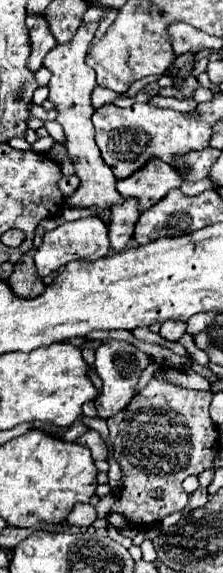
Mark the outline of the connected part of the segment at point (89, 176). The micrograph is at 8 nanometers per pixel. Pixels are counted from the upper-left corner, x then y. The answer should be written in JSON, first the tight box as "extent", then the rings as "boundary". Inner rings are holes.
{"extent":[44,24,120,210],"boundary":[[[82,24],[76,32],[76,36],[64,44],[64,46],[56,46],[52,52],[48,52],[48,56],[44,58],[44,68],[48,68],[52,72],[52,78],[50,78],[50,84],[48,84],[48,90],[50,90],[50,96],[48,100],[56,106],[56,112],[58,112],[58,118],[56,122],[62,124],[64,132],[66,132],[66,148],[68,148],[68,154],[72,158],[72,164],[76,168],[76,176],[80,178],[80,186],[78,190],[66,200],[66,206],[70,208],[90,208],[92,204],[94,206],[100,206],[104,210],[108,210],[112,204],[118,204],[120,202],[120,192],[116,192],[116,178],[112,174],[112,170],[108,168],[108,164],[100,158],[100,150],[96,146],[96,140],[94,140],[94,124],[90,120],[94,108],[92,108],[92,102],[90,102],[90,94],[96,86],[96,74],[92,72],[92,68],[88,68],[88,64],[84,62],[86,58],[86,50],[88,50],[88,44],[96,32],[96,24]]]}

